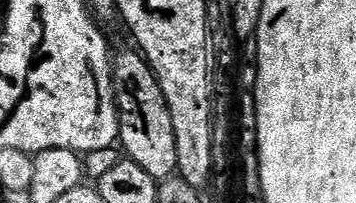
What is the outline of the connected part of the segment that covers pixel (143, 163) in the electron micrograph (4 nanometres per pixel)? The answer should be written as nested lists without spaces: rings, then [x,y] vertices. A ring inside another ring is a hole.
[[[135,48],[124,49],[114,57],[112,89],[116,92],[116,107],[120,110],[119,144],[124,144],[127,160],[138,163],[158,183],[167,181],[177,172],[178,147],[174,123],[156,73],[143,53]],[[133,49],[133,50],[132,50]]]

